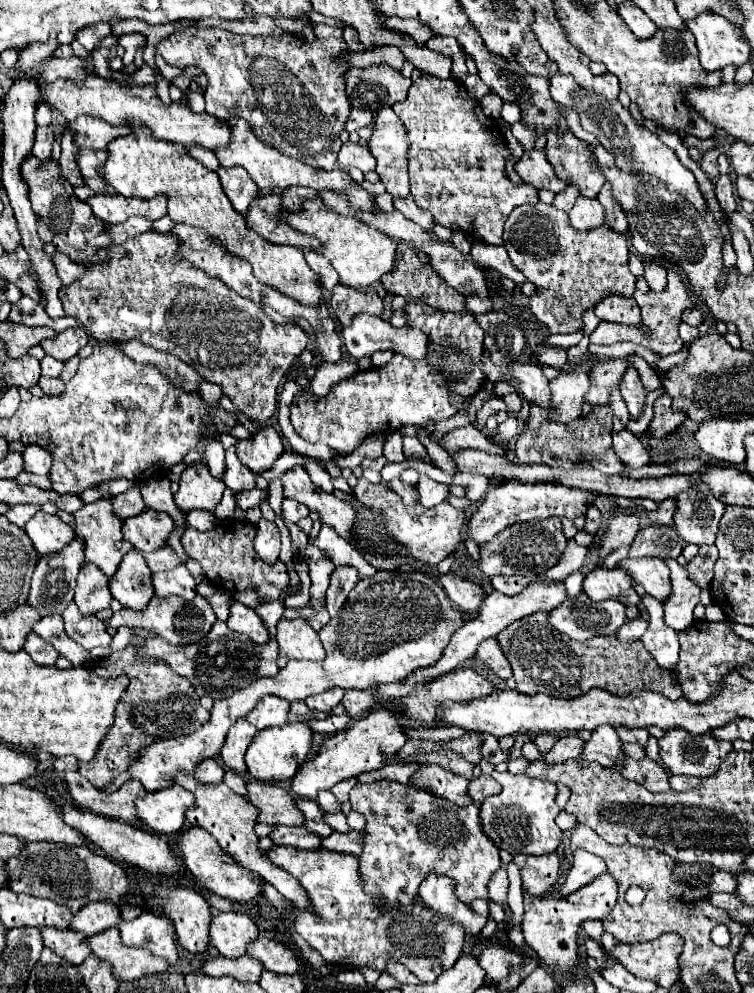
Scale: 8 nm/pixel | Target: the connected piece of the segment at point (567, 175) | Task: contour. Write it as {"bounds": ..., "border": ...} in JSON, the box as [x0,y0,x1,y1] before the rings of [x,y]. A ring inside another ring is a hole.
{"bounds":[547,130,605,198],"border":[[[571,130],[547,132],[547,158],[551,160],[559,178],[577,186],[583,196],[595,198],[605,184],[603,172],[597,168],[595,146],[577,138]]]}

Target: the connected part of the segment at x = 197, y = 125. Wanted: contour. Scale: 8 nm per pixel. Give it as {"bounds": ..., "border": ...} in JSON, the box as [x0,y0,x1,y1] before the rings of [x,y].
{"bounds":[43,78,231,150],"border":[[[87,78],[83,84],[71,84],[71,80],[57,80],[55,84],[43,86],[43,100],[49,102],[51,106],[55,106],[67,118],[67,122],[73,122],[79,116],[87,114],[87,116],[101,118],[113,126],[121,126],[121,124],[145,126],[159,140],[171,140],[171,142],[179,142],[179,144],[199,142],[209,150],[217,148],[219,144],[227,144],[227,140],[231,136],[229,128],[207,112],[197,114],[179,102],[173,102],[171,106],[163,106],[161,100],[157,98],[153,86],[149,86],[149,84],[139,86],[139,88],[123,88],[119,84],[111,84],[103,78]]]}

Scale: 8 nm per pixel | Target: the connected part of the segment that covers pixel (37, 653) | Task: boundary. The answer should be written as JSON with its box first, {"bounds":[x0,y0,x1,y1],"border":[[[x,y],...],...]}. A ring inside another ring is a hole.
{"bounds":[25,632,59,666],"border":[[[31,632],[27,636],[27,642],[25,642],[25,652],[33,658],[35,664],[39,666],[53,666],[55,660],[59,658],[59,654],[47,644],[43,642],[43,638],[39,638],[35,632]]]}

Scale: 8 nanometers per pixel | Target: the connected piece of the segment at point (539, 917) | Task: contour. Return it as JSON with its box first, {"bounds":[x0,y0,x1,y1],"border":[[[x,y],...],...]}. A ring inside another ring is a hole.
{"bounds":[523,872,617,974],"border":[[[607,872],[597,876],[591,884],[579,888],[577,892],[563,896],[561,900],[555,898],[525,898],[525,916],[523,916],[523,936],[527,944],[535,950],[535,954],[551,968],[551,974],[567,974],[577,960],[577,932],[581,922],[589,918],[605,918],[617,902],[617,882]]]}

